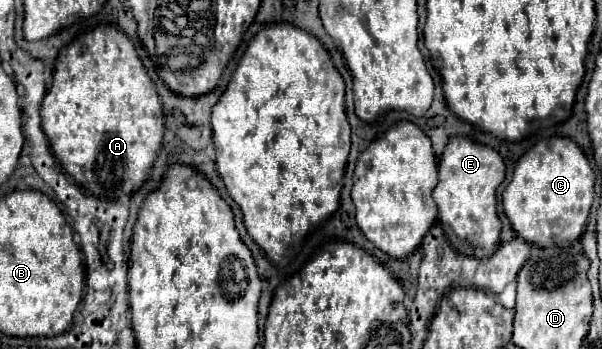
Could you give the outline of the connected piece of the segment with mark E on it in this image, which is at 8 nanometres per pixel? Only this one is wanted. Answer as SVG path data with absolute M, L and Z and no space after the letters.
M463 135L449 137L449 143L439 159L439 183L433 189L433 199L439 207L443 231L459 253L485 259L499 245L501 221L495 209L495 191L503 179L505 163L495 149L475 143Z

